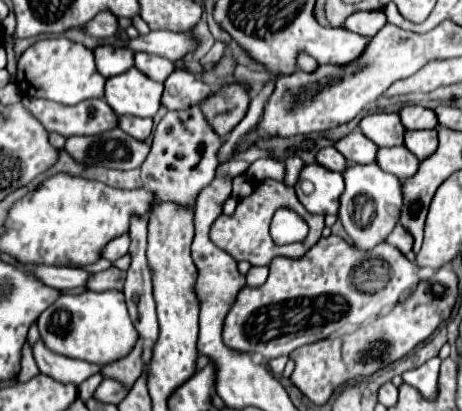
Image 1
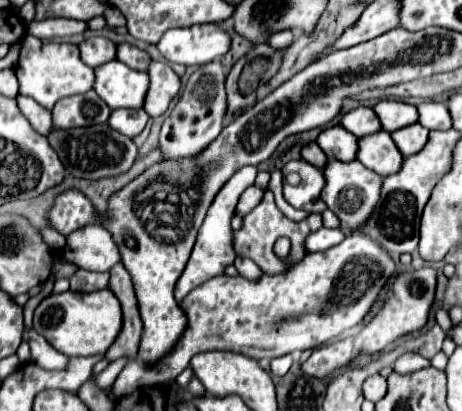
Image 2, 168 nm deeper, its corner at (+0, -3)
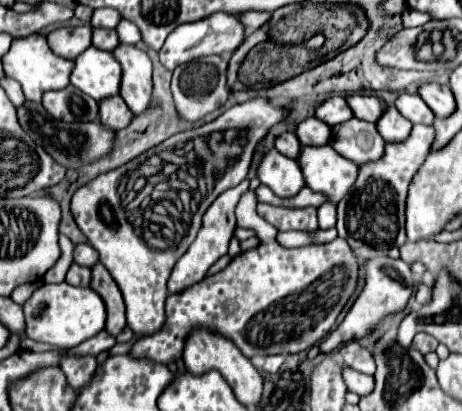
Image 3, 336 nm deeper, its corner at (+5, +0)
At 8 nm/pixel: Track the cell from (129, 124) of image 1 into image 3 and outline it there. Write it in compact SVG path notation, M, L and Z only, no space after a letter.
M110 96L100 100L100 124L108 126L110 130L122 130L130 124L134 114L128 110L126 102L120 96Z

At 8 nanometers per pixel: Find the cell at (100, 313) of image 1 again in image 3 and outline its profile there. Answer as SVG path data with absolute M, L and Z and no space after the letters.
M66 282L44 284L24 304L24 318L26 318L26 338L36 342L48 342L60 348L74 348L80 342L104 330L106 308L92 288L78 288Z

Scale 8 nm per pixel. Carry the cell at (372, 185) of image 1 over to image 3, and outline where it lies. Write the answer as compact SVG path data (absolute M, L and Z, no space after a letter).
M302 146L296 158L304 182L308 188L328 194L330 202L338 200L350 192L352 182L356 180L358 166L344 156L336 154L332 146Z

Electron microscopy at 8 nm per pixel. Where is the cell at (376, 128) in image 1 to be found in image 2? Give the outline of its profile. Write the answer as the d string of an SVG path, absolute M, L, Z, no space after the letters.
M359 107L359 109L349 111L347 115L343 115L341 125L357 137L367 137L367 135L383 131L381 121L371 107Z

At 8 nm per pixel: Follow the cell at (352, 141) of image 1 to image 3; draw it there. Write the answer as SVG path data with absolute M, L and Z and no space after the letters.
M306 118L296 126L296 136L302 146L322 146L330 142L330 126L318 118Z

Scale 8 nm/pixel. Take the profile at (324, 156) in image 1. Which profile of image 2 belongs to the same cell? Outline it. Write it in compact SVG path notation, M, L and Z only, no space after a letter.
M317 143L305 145L305 147L301 149L301 157L303 157L307 163L311 163L311 165L315 165L315 167L319 167L319 169L323 169L323 167L329 163L327 155L321 151L321 147L319 147Z

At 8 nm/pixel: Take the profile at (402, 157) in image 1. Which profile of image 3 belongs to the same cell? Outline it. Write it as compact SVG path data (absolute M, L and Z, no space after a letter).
M356 118L332 126L330 146L356 164L380 158L384 152L384 140L376 134L376 126Z

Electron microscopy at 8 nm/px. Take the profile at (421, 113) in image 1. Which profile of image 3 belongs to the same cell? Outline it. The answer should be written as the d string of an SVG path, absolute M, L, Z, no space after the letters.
M346 96L346 102L354 114L354 118L358 120L366 120L366 122L376 122L376 118L380 118L380 110L384 110L384 102L378 100L376 96Z

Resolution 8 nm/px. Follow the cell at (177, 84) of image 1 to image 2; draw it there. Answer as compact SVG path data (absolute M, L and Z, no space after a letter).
M153 61L149 67L151 87L149 97L145 99L145 111L151 117L159 117L169 109L169 103L181 91L181 77L165 63Z

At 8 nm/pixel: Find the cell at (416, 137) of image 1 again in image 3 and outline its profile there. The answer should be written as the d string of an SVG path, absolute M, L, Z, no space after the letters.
M390 104L378 118L376 130L384 138L384 142L402 142L404 138L408 138L412 124L406 118L400 118L400 112L396 110L396 106Z

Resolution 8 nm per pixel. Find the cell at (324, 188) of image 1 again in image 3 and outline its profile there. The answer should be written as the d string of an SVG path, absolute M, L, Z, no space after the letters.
M270 150L262 156L256 176L282 198L288 198L296 194L296 190L304 188L304 178L300 174L300 166L296 166L296 160L284 158L278 150Z

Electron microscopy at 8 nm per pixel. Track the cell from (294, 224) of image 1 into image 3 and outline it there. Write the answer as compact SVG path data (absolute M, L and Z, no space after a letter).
M246 192L238 206L236 206L236 222L240 228L252 228L256 230L260 244L248 252L240 252L232 262L218 274L208 276L200 280L196 286L190 286L188 290L182 290L180 294L170 294L166 300L166 320L162 328L150 336L144 336L138 340L132 348L134 358L148 358L152 362L170 364L176 358L182 356L182 346L186 334L190 334L192 326L208 326L222 336L230 338L240 352L244 352L248 358L252 356L266 356L266 354L298 354L308 348L312 348L318 340L322 340L330 328L334 326L340 310L348 302L350 294L356 288L356 276L358 276L358 262L352 254L352 248L348 242L342 242L340 238L328 242L328 244L312 244L302 248L284 248L276 242L276 230L256 214L256 194Z

